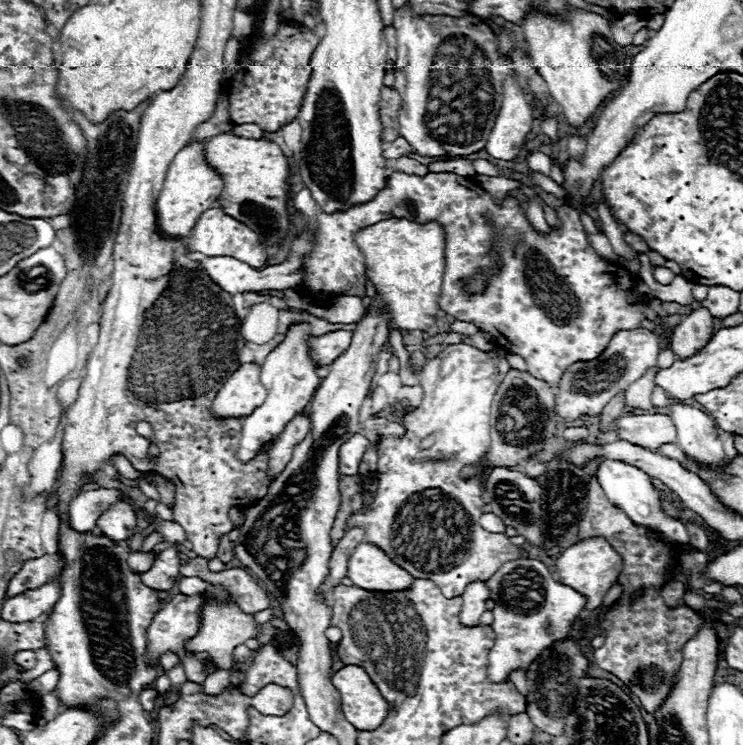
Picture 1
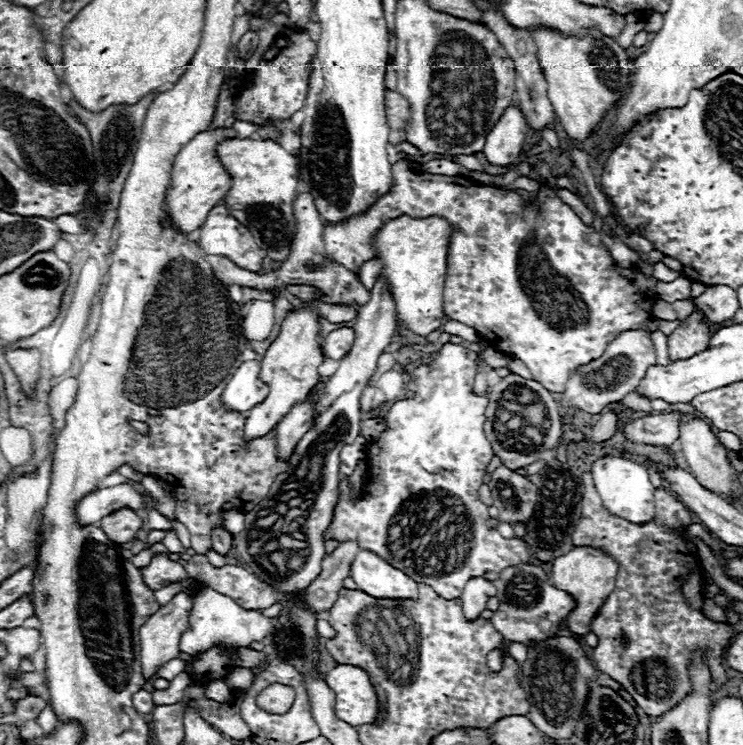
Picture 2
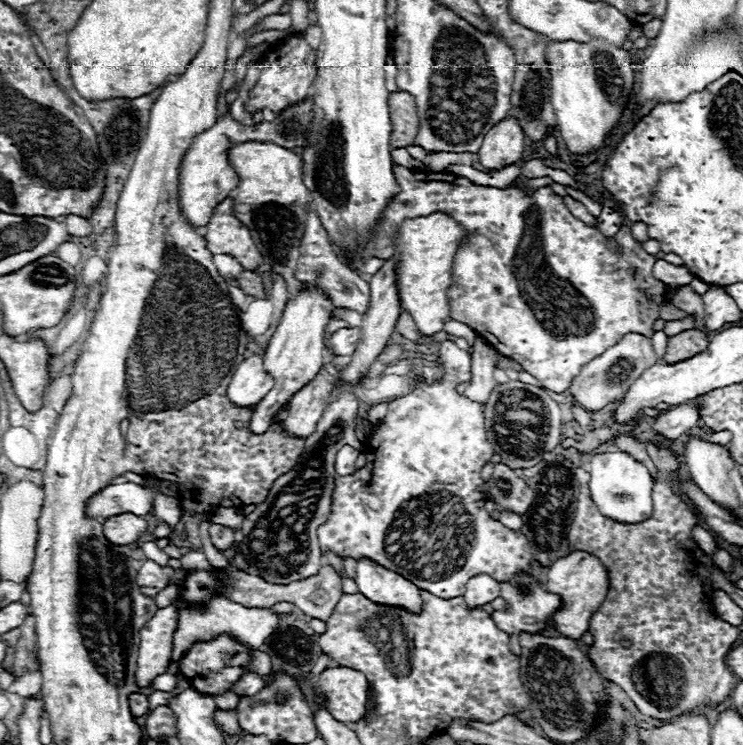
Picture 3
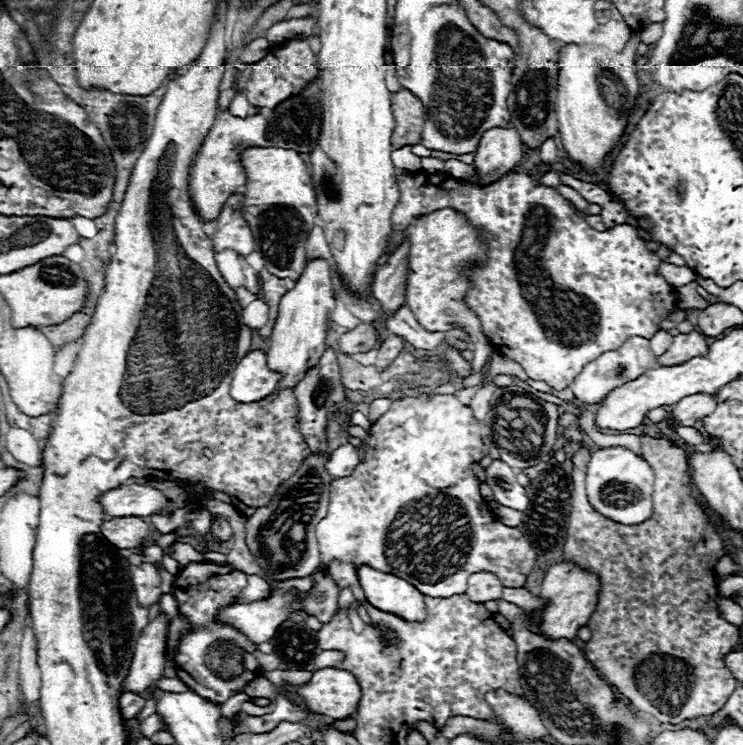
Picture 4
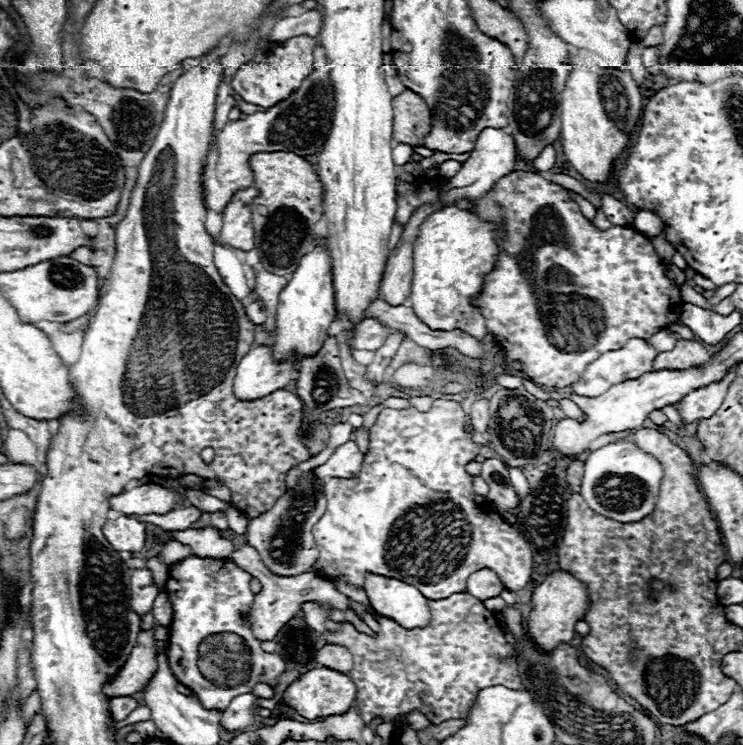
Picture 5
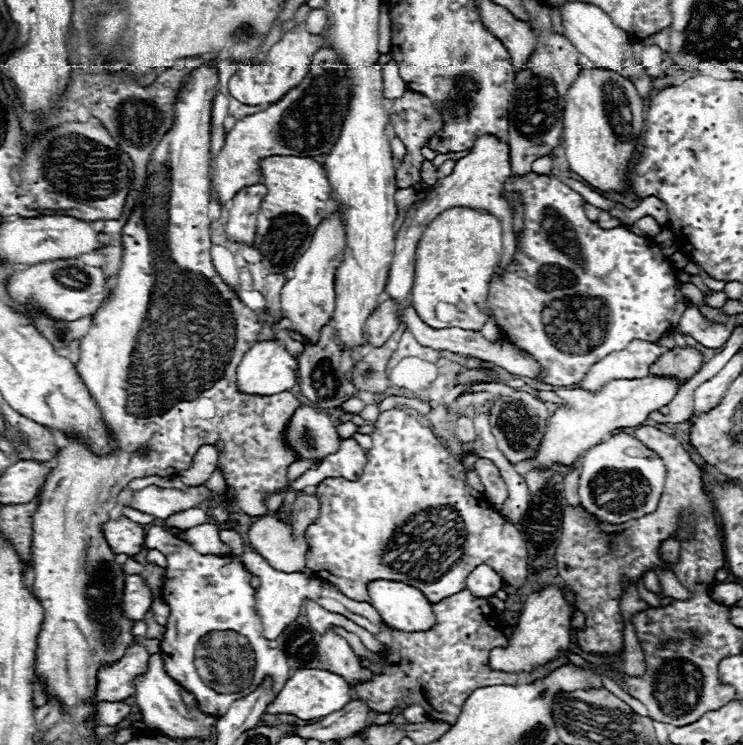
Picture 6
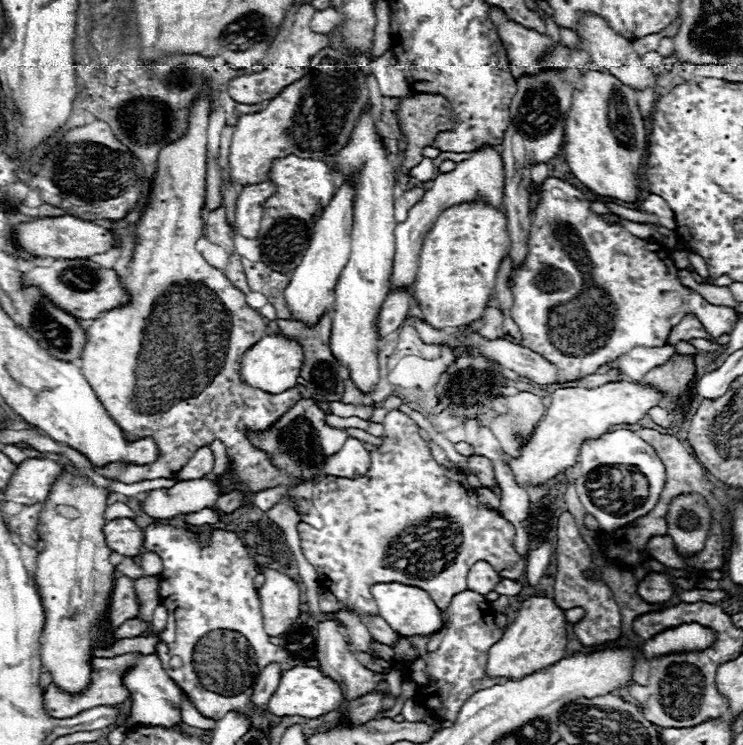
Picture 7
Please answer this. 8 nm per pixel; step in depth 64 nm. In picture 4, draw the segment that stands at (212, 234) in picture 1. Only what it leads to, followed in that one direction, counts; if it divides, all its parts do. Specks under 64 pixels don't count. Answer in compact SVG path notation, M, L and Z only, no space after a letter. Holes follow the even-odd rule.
M240 194L230 196L224 208L220 210L218 218L214 220L218 226L216 234L212 236L214 252L222 252L228 248L240 256L248 256L254 250L254 236L246 220L242 220L240 202L242 202Z

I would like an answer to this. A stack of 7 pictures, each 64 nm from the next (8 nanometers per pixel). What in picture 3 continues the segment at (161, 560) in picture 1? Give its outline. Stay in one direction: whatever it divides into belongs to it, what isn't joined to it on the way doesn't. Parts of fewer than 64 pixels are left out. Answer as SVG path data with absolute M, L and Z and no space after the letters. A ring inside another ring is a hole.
M146 560L138 570L138 586L146 596L156 596L170 580L176 584L182 584L186 576L186 570L174 570L168 564L160 566L154 560Z

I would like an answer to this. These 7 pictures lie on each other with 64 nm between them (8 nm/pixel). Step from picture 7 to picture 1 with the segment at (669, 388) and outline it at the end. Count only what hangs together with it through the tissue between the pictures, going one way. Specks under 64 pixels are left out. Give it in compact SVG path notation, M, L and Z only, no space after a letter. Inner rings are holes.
M706 308L694 310L690 316L682 318L672 334L672 352L688 358L702 350L714 336L714 318Z

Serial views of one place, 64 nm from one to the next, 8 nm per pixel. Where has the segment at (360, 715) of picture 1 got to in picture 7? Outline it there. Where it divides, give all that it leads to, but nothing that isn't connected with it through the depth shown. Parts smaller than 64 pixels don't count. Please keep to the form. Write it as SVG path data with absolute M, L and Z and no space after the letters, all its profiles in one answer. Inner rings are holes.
M294 666L290 668L278 684L278 690L268 702L268 712L274 716L302 716L302 718L318 718L322 714L328 714L336 708L340 708L344 702L342 688L328 678L322 670L318 668L308 668L308 666Z

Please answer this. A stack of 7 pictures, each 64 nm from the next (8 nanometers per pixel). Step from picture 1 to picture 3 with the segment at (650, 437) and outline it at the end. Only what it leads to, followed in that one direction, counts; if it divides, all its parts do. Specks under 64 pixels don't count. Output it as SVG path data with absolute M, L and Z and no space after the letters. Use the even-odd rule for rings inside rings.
M680 404L668 412L662 412L656 420L652 420L652 432L662 440L676 440L688 432L688 428L698 426L700 414L690 404Z

